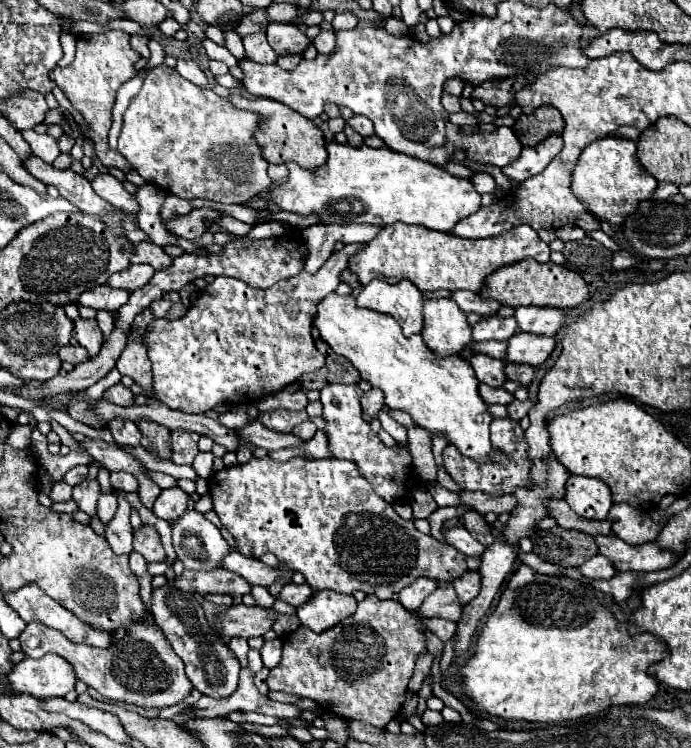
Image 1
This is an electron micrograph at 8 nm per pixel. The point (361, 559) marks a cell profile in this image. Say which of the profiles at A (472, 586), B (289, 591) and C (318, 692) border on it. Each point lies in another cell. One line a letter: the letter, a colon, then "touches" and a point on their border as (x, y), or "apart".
A: touches (458, 576)
B: touches (309, 586)
C: touches (381, 598)

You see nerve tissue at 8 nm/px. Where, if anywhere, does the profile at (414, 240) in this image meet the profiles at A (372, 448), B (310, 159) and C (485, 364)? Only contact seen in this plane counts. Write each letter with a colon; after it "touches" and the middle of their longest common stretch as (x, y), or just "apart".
A: apart
B: apart
C: apart

